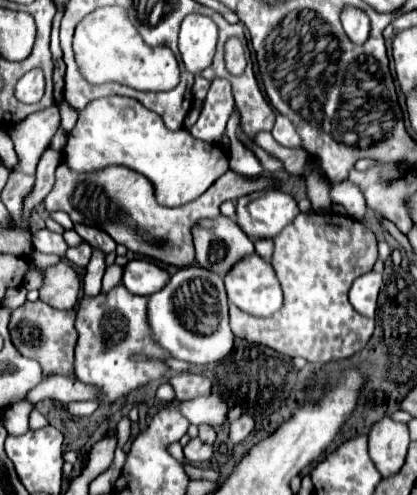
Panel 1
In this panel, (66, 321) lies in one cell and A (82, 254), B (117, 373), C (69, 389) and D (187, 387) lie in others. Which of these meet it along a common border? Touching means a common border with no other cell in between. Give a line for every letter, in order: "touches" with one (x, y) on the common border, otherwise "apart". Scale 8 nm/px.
A: apart
B: touches (76, 342)
C: touches (59, 374)
D: apart

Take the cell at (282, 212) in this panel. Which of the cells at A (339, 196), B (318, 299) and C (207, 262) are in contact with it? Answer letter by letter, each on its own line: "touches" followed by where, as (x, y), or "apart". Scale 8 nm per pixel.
A: apart
B: touches (287, 225)
C: touches (242, 230)

